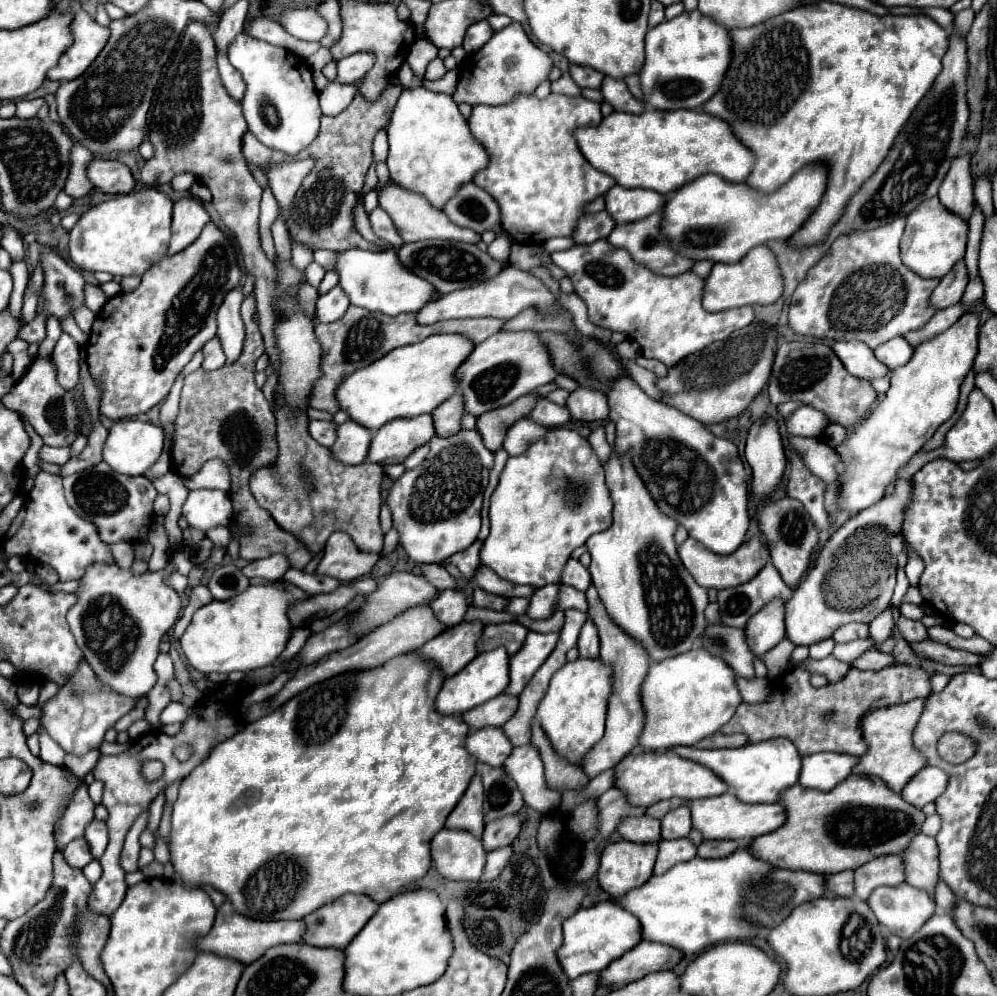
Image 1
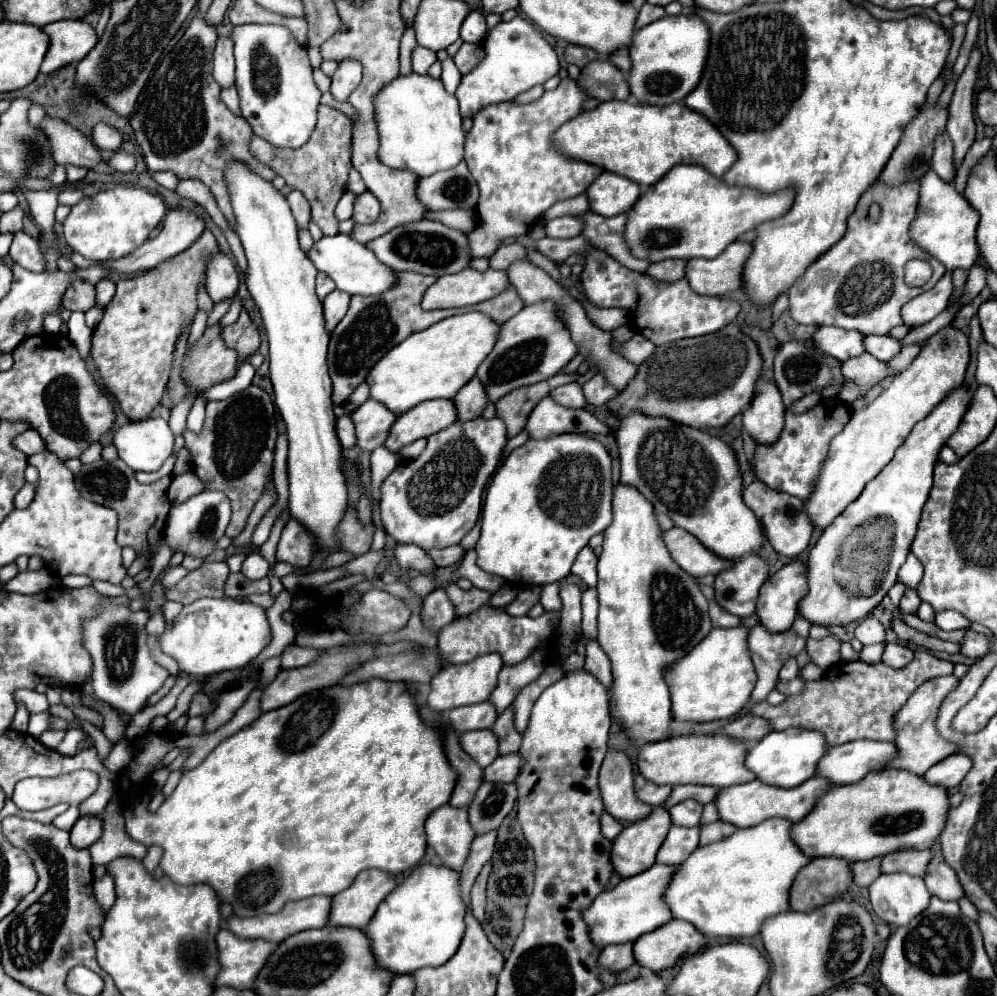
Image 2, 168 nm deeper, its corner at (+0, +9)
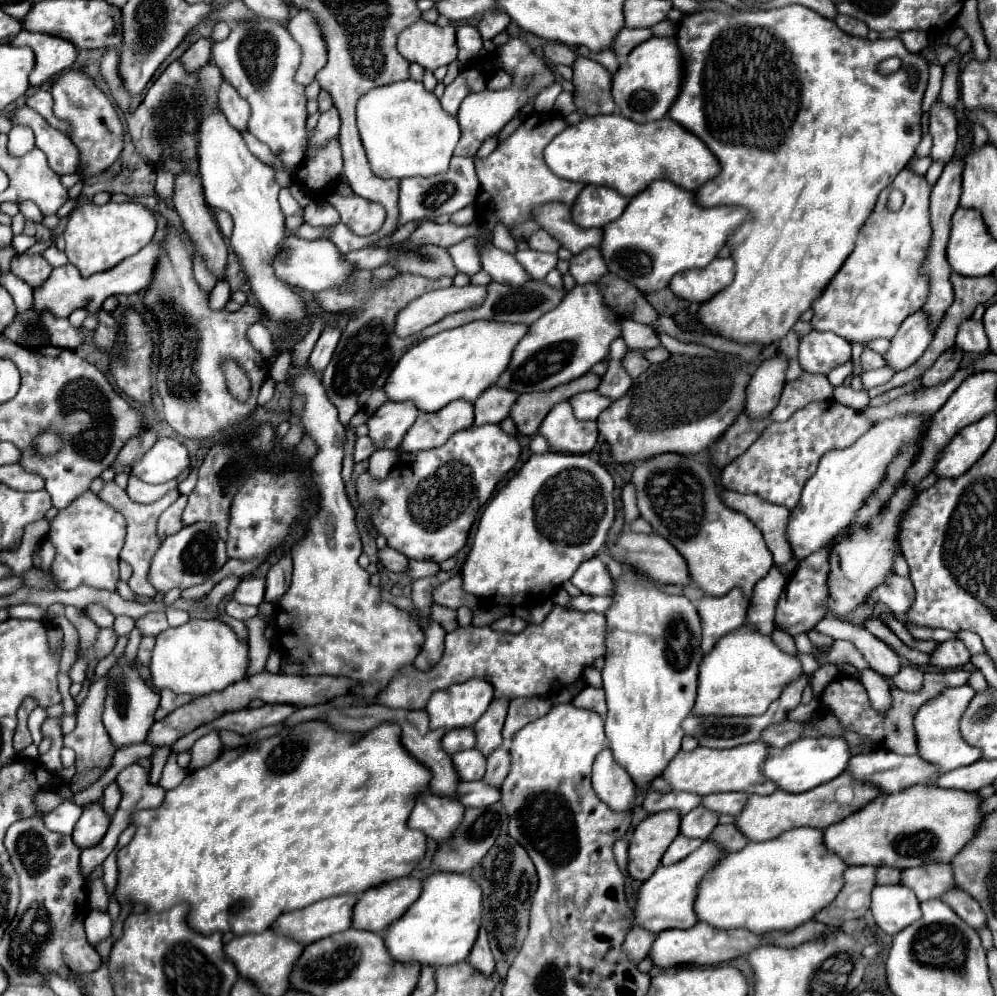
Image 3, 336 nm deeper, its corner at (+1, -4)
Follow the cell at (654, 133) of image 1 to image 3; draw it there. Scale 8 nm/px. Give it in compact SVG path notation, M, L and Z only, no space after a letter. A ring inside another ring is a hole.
M605 114L605 116L593 116L593 118L585 116L579 124L567 126L561 134L557 134L547 144L543 154L545 154L545 164L549 166L549 170L553 174L557 174L565 180L575 180L575 182L583 182L583 184L601 182L599 186L615 188L619 194L623 194L627 198L641 194L645 190L645 186L649 186L651 182L655 182L659 178L669 178L677 186L683 186L685 190L695 192L699 186L703 186L705 182L709 182L711 178L715 178L721 172L719 160L715 158L713 152L709 152L709 148L701 142L701 138L691 134L687 128L683 128L669 116L665 116L657 122L647 122L647 124L637 124L621 114Z

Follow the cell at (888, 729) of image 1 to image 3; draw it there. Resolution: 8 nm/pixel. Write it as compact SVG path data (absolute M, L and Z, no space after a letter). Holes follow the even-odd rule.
M967 684L959 686L959 688L947 688L933 700L925 702L919 708L919 712L915 714L913 726L915 726L915 736L917 736L917 754L925 762L933 762L933 766L937 766L939 776L949 770L973 764L981 758L981 752L975 750L973 746L969 746L959 734L959 718L961 718L965 706L969 704L969 700L973 698L973 694L975 694L975 690Z

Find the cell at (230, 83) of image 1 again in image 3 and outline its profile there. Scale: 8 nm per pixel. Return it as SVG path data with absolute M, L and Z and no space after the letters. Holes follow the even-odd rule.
M245 130L245 132L241 132L241 136L243 136L243 142L247 144L247 148L261 160L261 162L265 162L265 164L273 164L273 166L277 166L277 168L283 168L283 164L281 162L277 162L275 158L273 158L273 154L271 154L271 150L263 144L263 142L259 142L249 130Z

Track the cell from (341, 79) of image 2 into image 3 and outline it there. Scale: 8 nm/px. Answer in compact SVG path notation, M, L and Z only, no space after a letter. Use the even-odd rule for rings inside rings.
M333 106L333 108L329 108L327 112L323 112L323 114L321 114L319 124L317 124L317 128L313 130L309 144L321 146L323 142L327 142L329 138L333 138L333 136L337 136L337 134L339 134L339 126L341 126L339 110Z

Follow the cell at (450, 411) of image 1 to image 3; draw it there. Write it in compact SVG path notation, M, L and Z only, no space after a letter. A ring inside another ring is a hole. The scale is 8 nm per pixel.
M491 386L473 402L475 426L499 424L509 416L509 410L515 400L517 400L517 394L513 394L511 390L499 390L499 386Z

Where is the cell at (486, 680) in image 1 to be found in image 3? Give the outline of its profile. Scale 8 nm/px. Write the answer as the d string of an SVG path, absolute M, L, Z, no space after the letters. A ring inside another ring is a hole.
M471 678L433 692L425 710L433 728L473 726L493 700L493 686L483 678Z

